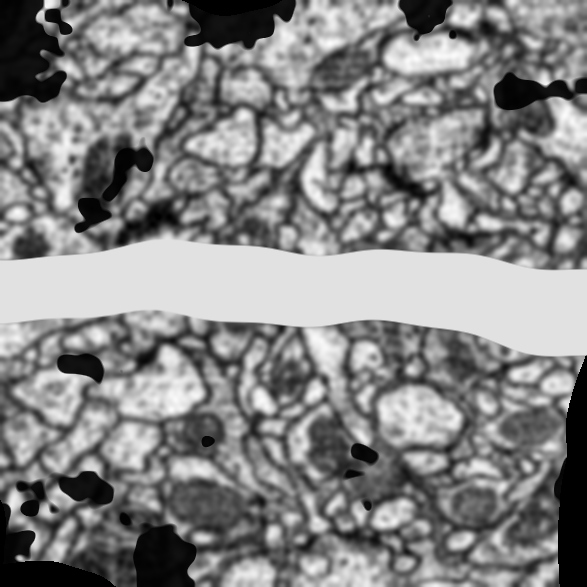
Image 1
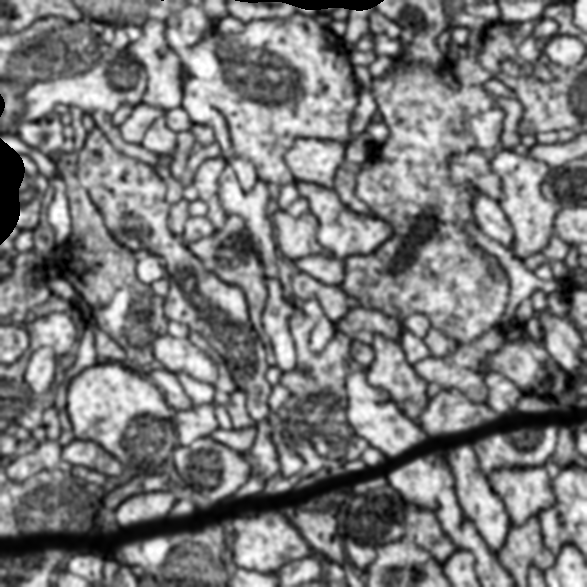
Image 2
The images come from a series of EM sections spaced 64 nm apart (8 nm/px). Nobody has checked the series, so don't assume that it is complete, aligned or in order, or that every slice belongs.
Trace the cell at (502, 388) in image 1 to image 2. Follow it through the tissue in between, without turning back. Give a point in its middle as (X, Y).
(10, 342)

